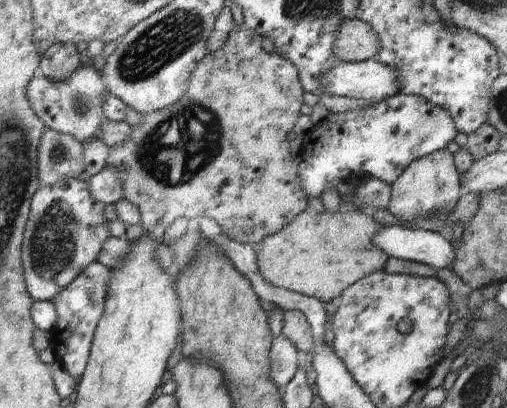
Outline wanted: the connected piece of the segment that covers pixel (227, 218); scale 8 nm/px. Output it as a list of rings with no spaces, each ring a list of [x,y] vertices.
[[[234,22],[234,29],[228,35],[228,41],[213,52],[208,52],[208,55],[198,63],[192,73],[192,79],[188,84],[188,91],[180,97],[180,101],[172,104],[172,107],[165,107],[160,111],[152,111],[148,115],[142,115],[142,121],[138,123],[138,127],[132,128],[132,137],[126,143],[120,143],[116,147],[109,148],[108,152],[108,167],[112,167],[122,181],[122,195],[124,199],[130,201],[138,207],[141,215],[142,227],[150,239],[154,239],[156,243],[160,243],[164,239],[166,228],[180,217],[208,217],[218,225],[220,225],[224,235],[232,241],[250,244],[253,247],[258,247],[269,235],[274,235],[278,231],[282,231],[288,223],[299,213],[309,210],[309,196],[304,191],[302,183],[300,183],[298,175],[297,160],[290,155],[290,140],[292,137],[292,129],[298,121],[300,107],[303,105],[302,97],[305,91],[300,85],[298,71],[294,67],[294,63],[290,63],[282,59],[280,55],[273,52],[266,53],[262,49],[262,38],[256,35],[256,31],[250,31],[243,23]]]

